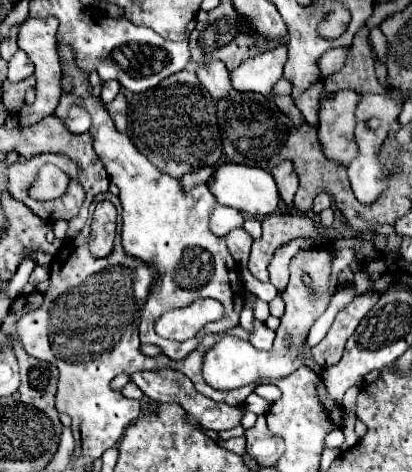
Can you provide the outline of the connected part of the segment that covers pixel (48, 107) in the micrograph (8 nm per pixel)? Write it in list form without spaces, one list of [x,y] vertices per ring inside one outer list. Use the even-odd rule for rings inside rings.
[[[49,16],[49,18],[27,18],[23,24],[19,26],[17,36],[17,44],[35,64],[35,78],[37,78],[37,86],[35,86],[35,102],[29,106],[23,106],[19,110],[21,126],[31,126],[35,122],[39,122],[45,116],[55,116],[55,108],[59,106],[59,98],[63,96],[61,90],[61,64],[59,64],[59,54],[57,54],[57,28],[59,28],[59,20]]]

